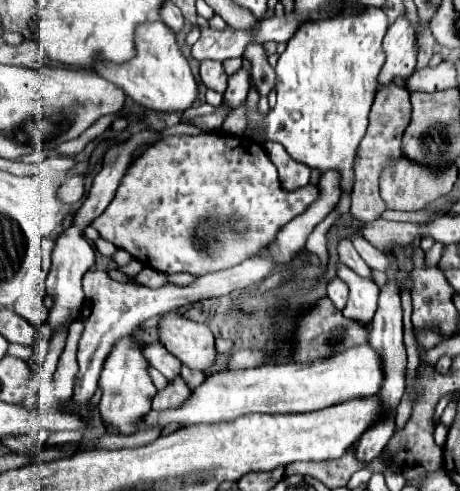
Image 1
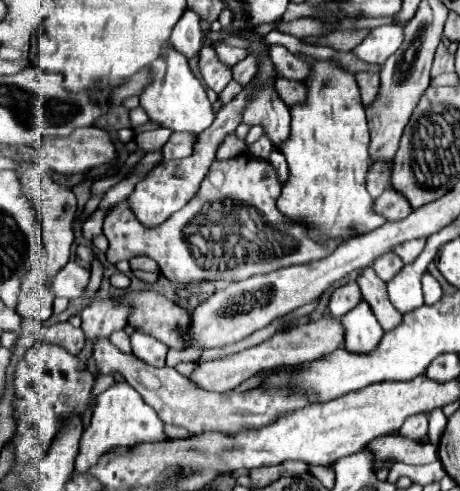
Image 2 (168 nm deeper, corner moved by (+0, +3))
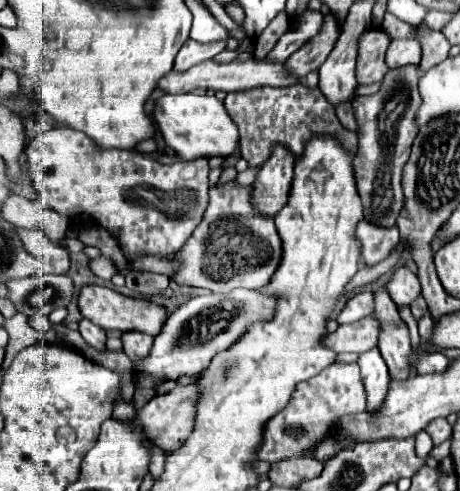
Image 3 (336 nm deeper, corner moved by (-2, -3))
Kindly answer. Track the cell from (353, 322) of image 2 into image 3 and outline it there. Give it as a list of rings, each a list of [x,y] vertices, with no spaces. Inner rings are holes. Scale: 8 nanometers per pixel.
[[[378,348],[360,354],[358,366],[362,370],[362,382],[364,382],[364,390],[366,390],[366,412],[376,414],[382,408],[386,390],[390,386],[388,368],[386,368]]]

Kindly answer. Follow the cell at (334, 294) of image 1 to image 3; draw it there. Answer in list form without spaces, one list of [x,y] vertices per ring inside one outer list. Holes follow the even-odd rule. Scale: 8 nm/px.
[[[358,292],[356,296],[352,296],[344,310],[338,314],[338,322],[356,322],[368,314],[374,312],[374,292]]]

